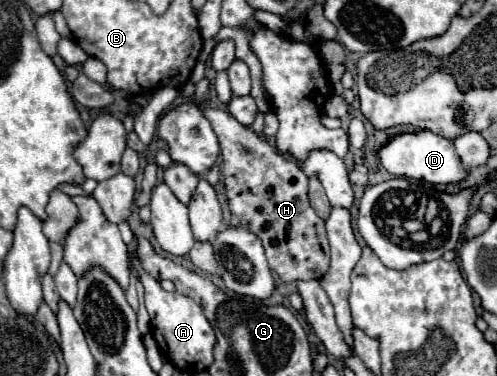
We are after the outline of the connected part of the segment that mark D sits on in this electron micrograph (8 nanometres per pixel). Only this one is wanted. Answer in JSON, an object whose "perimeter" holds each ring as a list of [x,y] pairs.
{"perimeter":[[[417,131],[417,133],[405,133],[393,137],[385,147],[379,151],[381,165],[391,175],[403,175],[427,183],[461,183],[467,179],[467,169],[461,165],[459,155],[455,153],[455,147],[451,141],[431,133],[431,131]]]}

